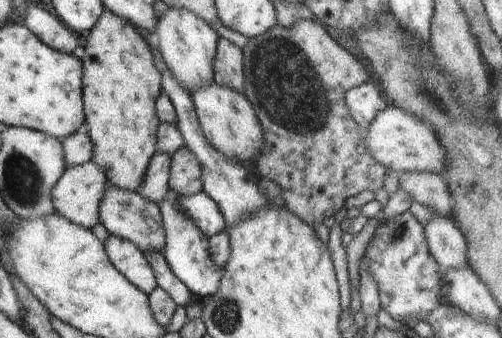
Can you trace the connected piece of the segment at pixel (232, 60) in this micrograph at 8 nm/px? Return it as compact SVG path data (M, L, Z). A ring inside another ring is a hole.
M218 37L214 78L218 86L228 86L238 94L244 94L244 56L242 49L224 37Z

